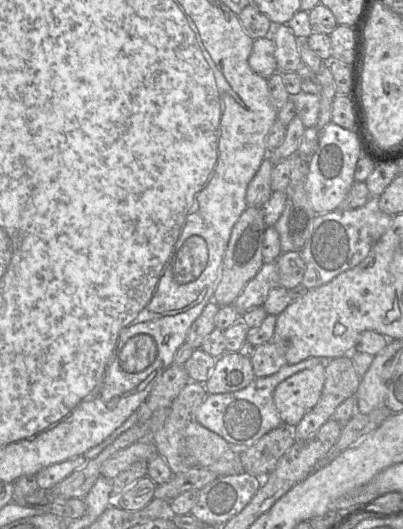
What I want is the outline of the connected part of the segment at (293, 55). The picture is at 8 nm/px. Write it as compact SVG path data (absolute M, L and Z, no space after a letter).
M287 24L273 26L270 36L275 43L274 57L278 71L281 73L296 72L302 65L298 50L298 38Z

